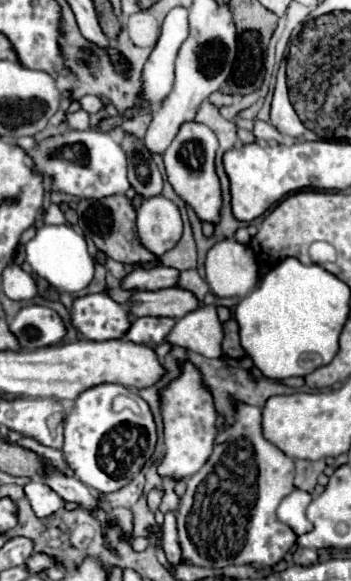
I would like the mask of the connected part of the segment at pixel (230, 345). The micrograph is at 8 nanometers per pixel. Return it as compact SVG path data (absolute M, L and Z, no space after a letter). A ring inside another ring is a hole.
M234 319L224 323L224 343L222 343L222 351L232 357L232 359L242 359L244 351L242 345L238 341L238 323Z

